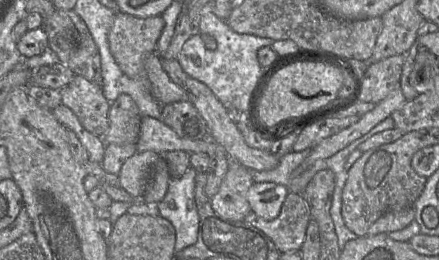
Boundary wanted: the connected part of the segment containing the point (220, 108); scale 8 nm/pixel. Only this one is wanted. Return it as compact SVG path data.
M161 54L160 61L162 68L168 74L169 78L187 93L188 100L191 101L199 111L206 123L209 137L212 137L212 139L223 147L232 161L238 161L248 169L255 171L272 170L278 166L280 158L276 157L271 152L264 152L247 145L237 124L230 117L229 111L223 106L207 85L186 74L176 59L168 59L164 54Z

